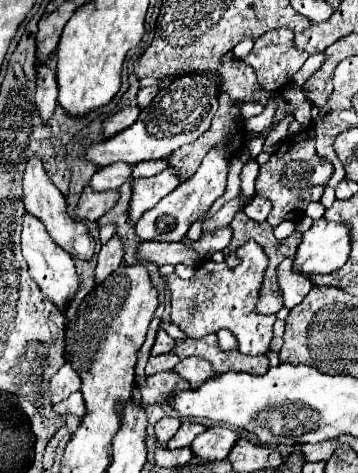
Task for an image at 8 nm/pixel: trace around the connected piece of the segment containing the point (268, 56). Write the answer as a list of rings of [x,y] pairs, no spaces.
[[[276,29],[258,37],[244,61],[256,71],[262,89],[282,91],[306,59],[308,53],[294,47],[294,33],[290,29]]]

